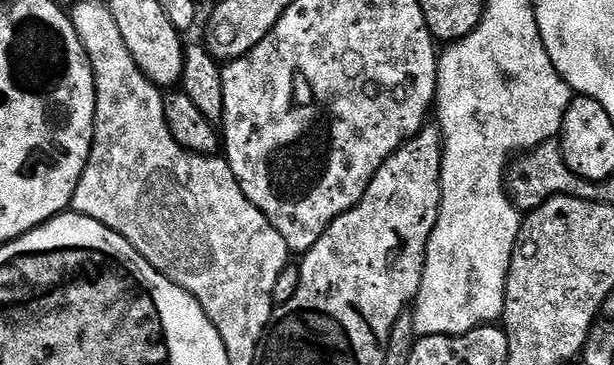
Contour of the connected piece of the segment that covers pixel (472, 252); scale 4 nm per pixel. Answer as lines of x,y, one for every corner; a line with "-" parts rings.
480,18
480,24
467,35
465,39
449,42
444,52
439,52
436,65
436,97
434,100
434,115
440,122
440,131
444,134
444,156
440,159
440,193
438,193
439,208
435,212
435,222
428,237
424,255
424,276
420,282
420,292
415,297
412,311
412,327
417,336
426,335
463,335
465,331
473,331
481,325
492,325
504,314
504,281
508,263
512,260
512,250
516,244
516,234
520,231
521,212
517,210
513,200
506,190
506,168
513,158
515,147
527,148
544,140
551,140
559,132
564,121
564,99
560,103
548,103
552,95
544,91
544,79
536,79
536,36
540,34
536,19
485,19

